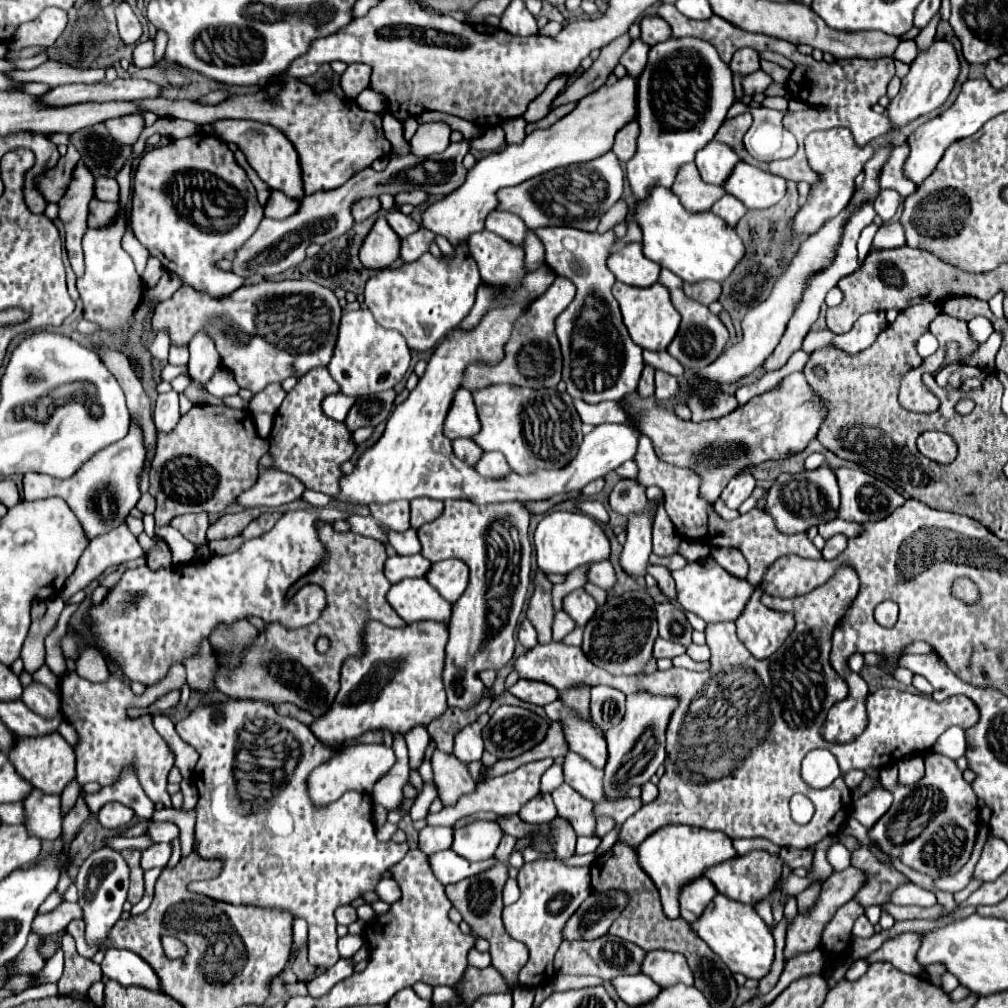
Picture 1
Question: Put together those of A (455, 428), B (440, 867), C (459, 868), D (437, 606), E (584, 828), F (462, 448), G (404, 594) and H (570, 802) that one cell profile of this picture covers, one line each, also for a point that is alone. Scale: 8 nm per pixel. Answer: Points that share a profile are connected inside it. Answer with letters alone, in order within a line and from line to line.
A
B C
D G
E H
F

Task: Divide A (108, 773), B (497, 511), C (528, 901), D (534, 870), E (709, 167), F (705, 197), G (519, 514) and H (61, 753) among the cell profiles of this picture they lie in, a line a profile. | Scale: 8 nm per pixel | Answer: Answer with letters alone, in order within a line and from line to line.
A
B G
C D
E
F
H

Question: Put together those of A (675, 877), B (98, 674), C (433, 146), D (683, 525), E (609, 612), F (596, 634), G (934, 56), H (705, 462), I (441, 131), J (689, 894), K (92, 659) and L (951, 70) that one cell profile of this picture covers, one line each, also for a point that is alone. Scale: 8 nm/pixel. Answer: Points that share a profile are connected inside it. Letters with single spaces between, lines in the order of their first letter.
A
B K
C I
D
E F
G L
H
J

